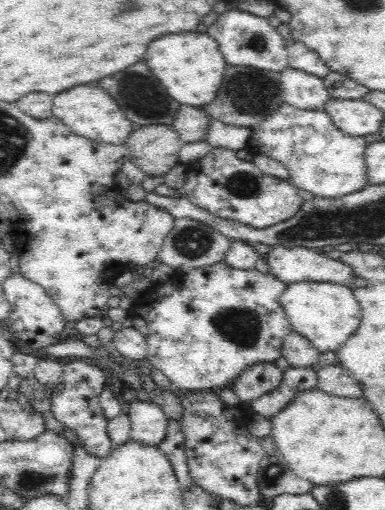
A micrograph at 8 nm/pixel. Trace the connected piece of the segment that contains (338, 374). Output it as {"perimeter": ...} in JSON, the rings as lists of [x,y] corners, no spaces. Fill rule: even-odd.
{"perimeter":[[[339,363],[323,366],[317,372],[318,388],[335,397],[361,397],[361,385]]]}

